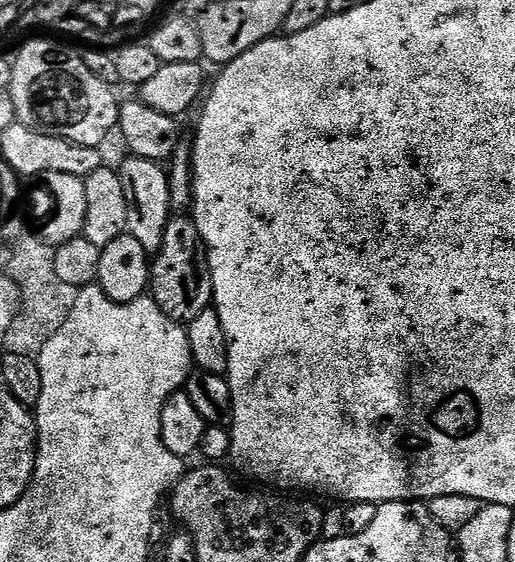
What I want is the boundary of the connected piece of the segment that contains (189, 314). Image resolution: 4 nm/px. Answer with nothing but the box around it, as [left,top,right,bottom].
[150,216,210,323]

